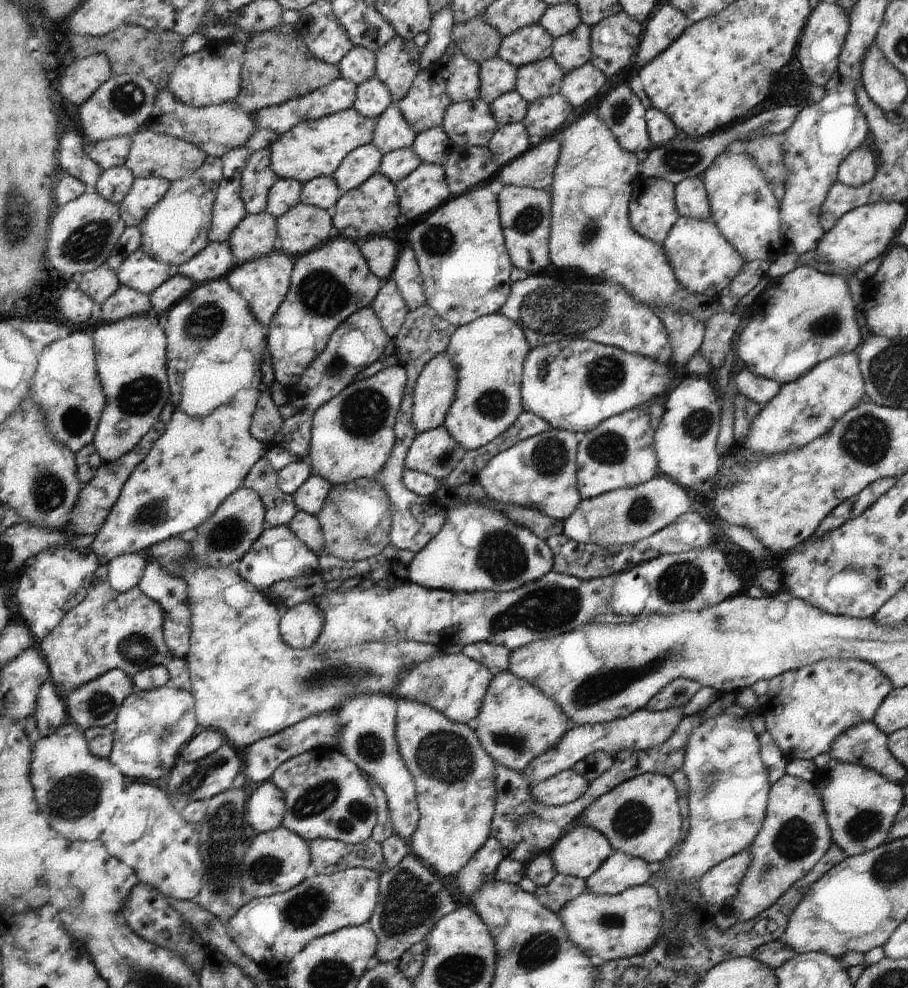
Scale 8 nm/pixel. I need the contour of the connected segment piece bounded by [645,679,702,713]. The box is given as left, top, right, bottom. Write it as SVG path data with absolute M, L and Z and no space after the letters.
M677 679L661 689L645 707L647 710L658 713L671 707L682 707L691 702L691 699L701 690L702 686L689 679Z

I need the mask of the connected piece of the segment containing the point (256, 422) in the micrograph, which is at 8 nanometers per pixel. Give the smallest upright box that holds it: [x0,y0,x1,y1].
[250,387,284,447]

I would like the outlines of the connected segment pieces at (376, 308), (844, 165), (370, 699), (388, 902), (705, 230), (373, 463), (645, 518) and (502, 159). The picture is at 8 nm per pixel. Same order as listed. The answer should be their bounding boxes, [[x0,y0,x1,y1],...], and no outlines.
[[369,278,409,339],[837,147,877,188],[334,694,420,840],[365,852,460,963],[662,217,746,298],[308,364,407,485],[563,474,692,547],[487,123,530,167]]

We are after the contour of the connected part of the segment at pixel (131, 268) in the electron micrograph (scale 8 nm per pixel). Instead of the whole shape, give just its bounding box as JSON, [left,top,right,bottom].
[116,250,178,296]

